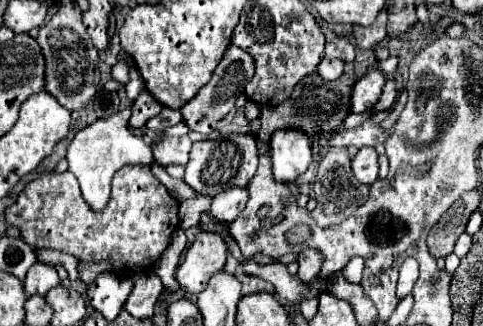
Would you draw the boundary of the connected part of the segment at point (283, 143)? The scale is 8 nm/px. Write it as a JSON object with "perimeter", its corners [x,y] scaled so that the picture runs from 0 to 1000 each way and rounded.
{"perimeter":[[[576,399],[559,429],[563,540],[571,558],[609,558],[646,497],[642,423],[625,399]]]}

